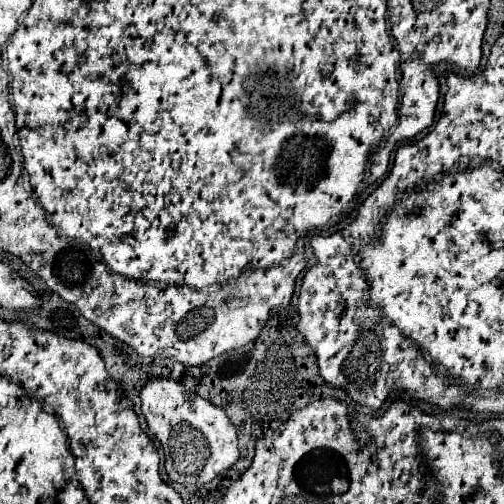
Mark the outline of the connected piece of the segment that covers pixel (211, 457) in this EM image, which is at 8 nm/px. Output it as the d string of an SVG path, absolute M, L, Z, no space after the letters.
M151 379L141 391L141 401L149 433L157 437L165 453L169 481L181 485L205 485L237 463L237 431L223 409L171 379Z

